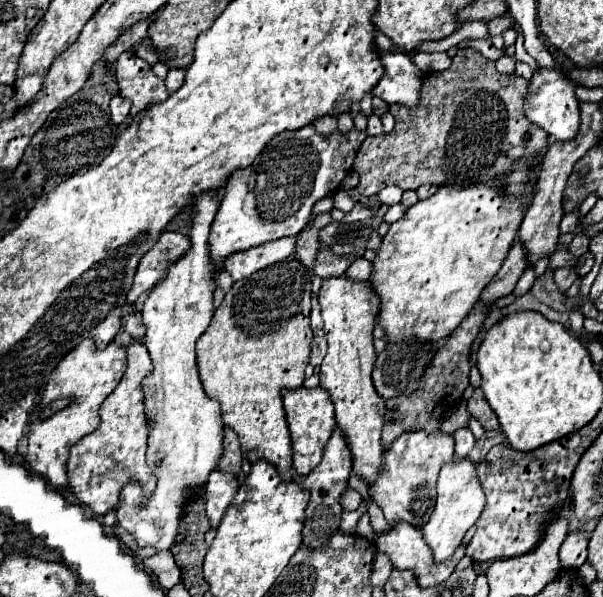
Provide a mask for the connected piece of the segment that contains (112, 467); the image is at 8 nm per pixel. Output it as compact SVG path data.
M132 340L128 346L128 370L124 372L120 384L114 392L102 402L100 408L100 426L92 434L84 436L70 448L68 458L68 484L74 496L90 506L96 516L104 516L110 510L118 508L120 490L128 482L138 482L144 490L144 496L150 498L156 488L156 476L146 462L146 438L148 424L144 412L144 378L152 372L152 360L146 346L140 340Z

